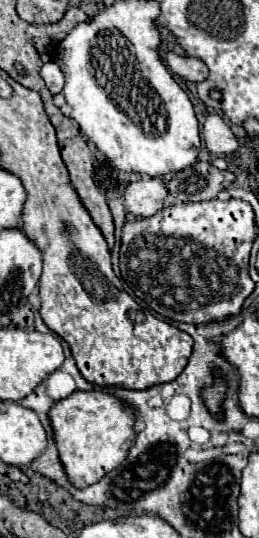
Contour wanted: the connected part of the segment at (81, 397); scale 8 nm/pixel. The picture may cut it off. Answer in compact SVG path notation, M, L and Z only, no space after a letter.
M73 391L49 411L49 425L57 443L59 461L71 485L83 489L113 471L129 453L135 441L135 411L103 391Z

